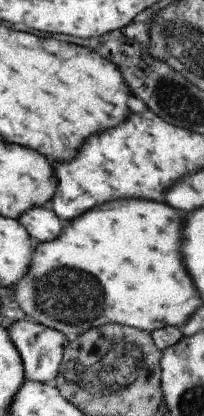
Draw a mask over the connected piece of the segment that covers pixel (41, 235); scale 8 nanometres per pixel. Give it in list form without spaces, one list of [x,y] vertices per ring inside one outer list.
[[[49,206],[29,208],[23,212],[17,222],[25,228],[35,243],[51,242],[61,234],[62,221],[55,216]]]

